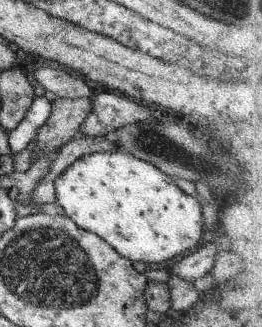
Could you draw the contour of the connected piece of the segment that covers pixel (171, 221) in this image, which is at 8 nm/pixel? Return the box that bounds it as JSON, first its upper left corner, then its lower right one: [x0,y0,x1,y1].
[53,150,205,266]

